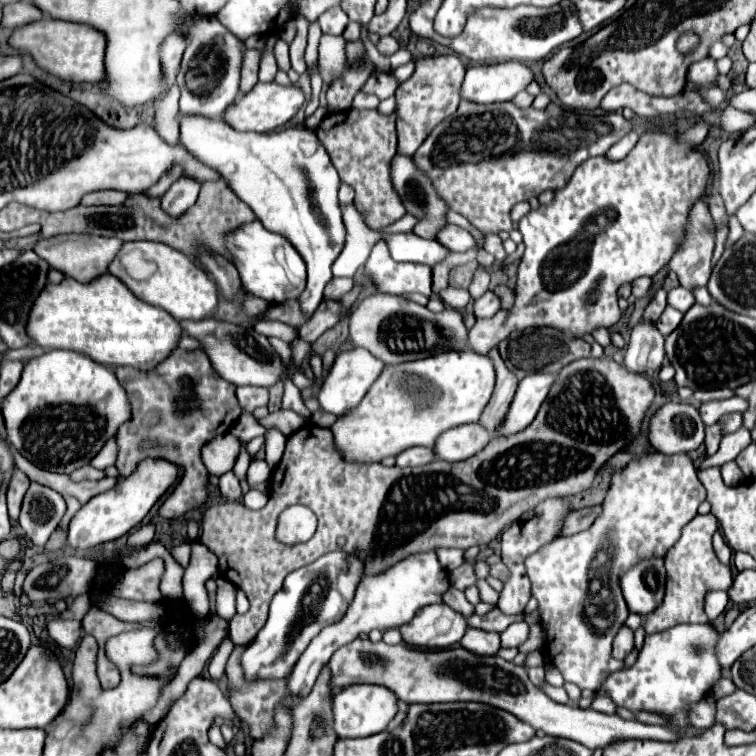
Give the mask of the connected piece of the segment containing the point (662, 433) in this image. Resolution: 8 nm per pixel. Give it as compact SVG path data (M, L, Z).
M668 402L650 418L648 440L662 454L692 452L704 442L704 422L692 404Z

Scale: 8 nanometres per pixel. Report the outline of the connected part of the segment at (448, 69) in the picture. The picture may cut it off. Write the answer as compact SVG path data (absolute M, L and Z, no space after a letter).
M432 56L424 62L416 62L412 78L402 82L396 90L396 112L398 112L398 154L412 156L414 150L426 140L428 132L448 114L458 108L460 86L464 80L464 64L456 56Z

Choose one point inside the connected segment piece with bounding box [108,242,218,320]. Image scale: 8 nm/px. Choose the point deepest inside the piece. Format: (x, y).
(176, 285)

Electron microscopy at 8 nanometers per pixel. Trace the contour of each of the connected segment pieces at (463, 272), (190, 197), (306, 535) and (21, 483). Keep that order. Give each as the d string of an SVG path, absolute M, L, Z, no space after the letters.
M478 262L466 264L464 268L454 268L450 274L450 286L460 286L460 288L468 288L472 282L472 274L478 268Z
M180 176L172 184L172 188L162 196L162 208L172 216L180 216L182 212L186 212L186 208L190 208L196 202L198 192L200 192L198 180L190 176Z
M288 506L276 526L276 538L282 544L300 544L310 540L316 530L316 516L306 506Z
M14 470L12 484L8 486L8 494L6 494L6 498L8 498L8 512L20 510L22 498L24 498L24 494L28 490L28 484L30 484L28 476L24 472L20 472L20 470Z

